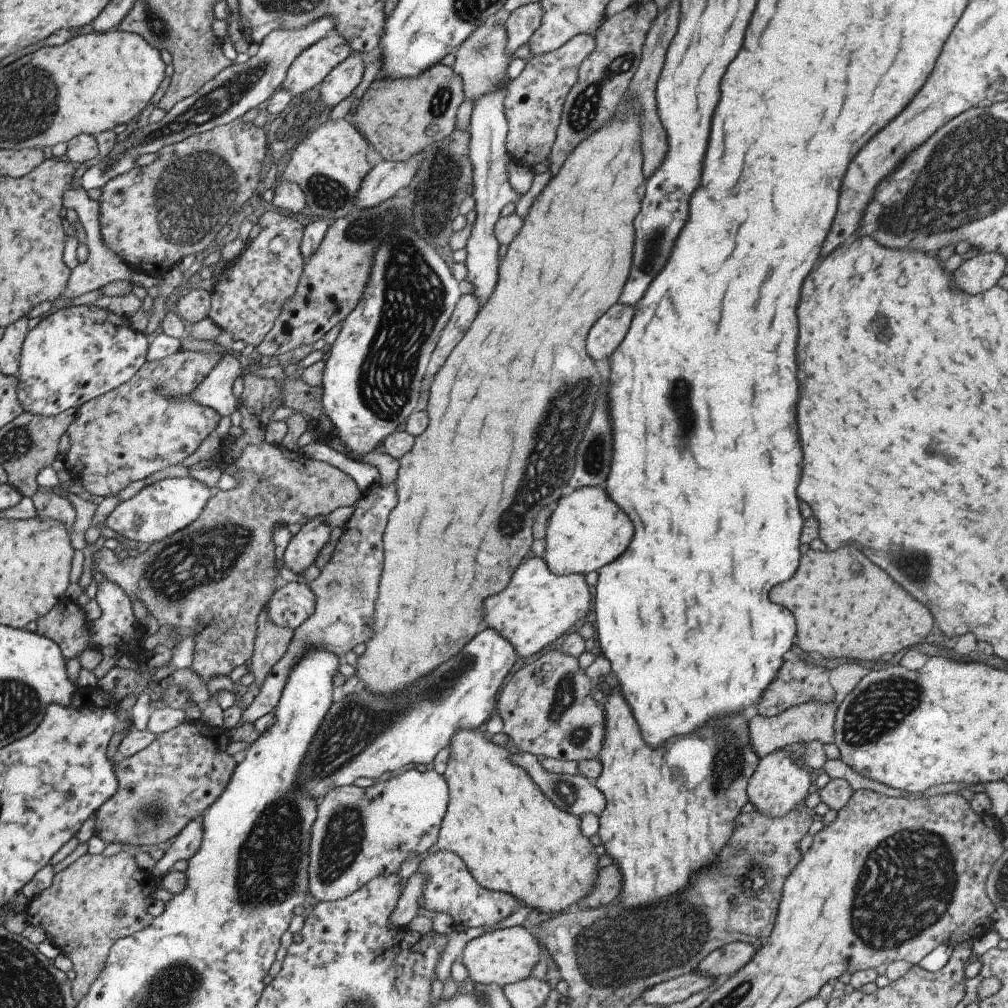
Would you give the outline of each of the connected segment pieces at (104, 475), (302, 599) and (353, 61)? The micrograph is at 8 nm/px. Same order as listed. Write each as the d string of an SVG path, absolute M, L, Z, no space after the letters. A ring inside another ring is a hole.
M180 348L178 352L159 361L146 361L128 382L79 407L76 418L67 430L71 448L64 455L67 472L74 477L75 482L82 484L90 494L112 497L130 482L158 474L166 467L180 465L210 436L221 416L210 407L190 401L174 404L168 400L168 394L190 394L210 374L221 356ZM158 386L164 388L164 394L156 392Z
M292 581L276 589L268 602L270 620L279 627L298 628L316 610L317 596L304 583Z
M351 50L346 59L340 61L319 84L319 93L328 110L348 98L364 78L364 62L361 52Z

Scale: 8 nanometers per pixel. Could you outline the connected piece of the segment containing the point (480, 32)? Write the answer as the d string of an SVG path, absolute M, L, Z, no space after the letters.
M492 20L477 26L470 37L460 43L455 48L454 64L450 67L455 73L458 73L463 82L463 93L465 100L473 100L475 103L481 96L492 93L496 88L502 89L503 83L508 83L510 79L505 79L508 74L508 66L512 62L511 56L507 53L507 41L509 40L505 26L494 24Z

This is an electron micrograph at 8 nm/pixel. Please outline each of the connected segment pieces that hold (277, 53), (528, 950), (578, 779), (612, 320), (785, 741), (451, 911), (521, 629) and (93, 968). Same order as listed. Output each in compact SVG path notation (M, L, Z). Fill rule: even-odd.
M323 16L313 23L293 29L276 29L270 31L260 43L257 54L244 63L230 63L212 80L201 86L192 96L175 104L156 124L148 124L136 132L131 132L128 138L103 157L100 162L87 168L80 178L85 191L102 189L103 186L117 176L137 168L134 164L137 156L151 152L161 152L168 145L176 144L189 136L205 133L218 125L225 125L234 119L240 119L248 110L268 100L284 82L290 65L303 50L324 38L328 32L336 31L335 18Z
M522 925L518 927L506 927L469 941L464 946L460 956L461 963L466 967L469 982L476 986L497 985L506 987L530 977L532 968L540 960L539 940Z
M515 751L510 754L511 761L520 767L522 767L528 776L536 783L536 786L541 788L541 791L559 808L577 817L583 814L593 812L600 816L604 810L607 798L599 791L599 788L584 775L569 775L551 773L546 769L543 769L543 764L540 763L537 756L534 756L531 752Z
M614 304L592 328L586 340L586 348L588 354L594 360L604 360L608 358L618 342L626 336L630 320L634 316L634 308L632 306L624 306L624 304Z
M814 699L790 707L775 717L754 716L749 720L749 735L754 750L762 758L769 753L792 748L798 743L810 743L812 740L820 740L824 744L834 742L835 712L838 705L836 700L825 703Z
M438 851L423 858L416 871L429 876L421 899L422 906L434 912L449 914L453 918L453 929L458 931L474 927L490 928L507 919L522 906L520 901L508 893L491 891L480 886L464 861L450 851Z
M529 555L518 565L508 586L483 600L483 621L515 648L517 656L526 658L542 652L550 642L572 630L588 614L592 596L583 575L556 575L544 559Z
M126 849L109 857L90 853L82 855L55 874L49 888L40 891L30 900L24 910L29 924L42 927L47 938L60 948L62 954L74 957L73 970L76 972L76 978L71 982L71 991L77 1001L88 994L92 983L102 972L112 945L122 937L137 933L152 924L153 917L148 913L148 908L154 902L155 890L156 879L152 876L152 872L138 867L133 851L128 854ZM120 910L123 910L122 916L118 916Z

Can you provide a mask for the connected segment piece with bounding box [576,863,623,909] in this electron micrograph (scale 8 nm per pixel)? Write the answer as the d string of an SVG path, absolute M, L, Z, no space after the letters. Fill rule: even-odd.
M618 863L604 866L599 872L593 890L584 897L577 908L598 908L610 904L621 894L623 885L623 874Z

